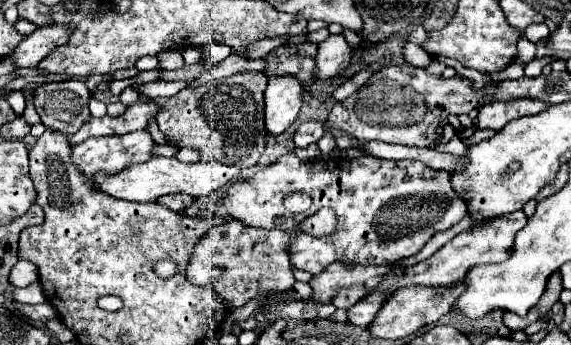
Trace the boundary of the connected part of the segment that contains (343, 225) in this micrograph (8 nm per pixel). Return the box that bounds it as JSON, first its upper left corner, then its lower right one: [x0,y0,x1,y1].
[220,154,464,274]

